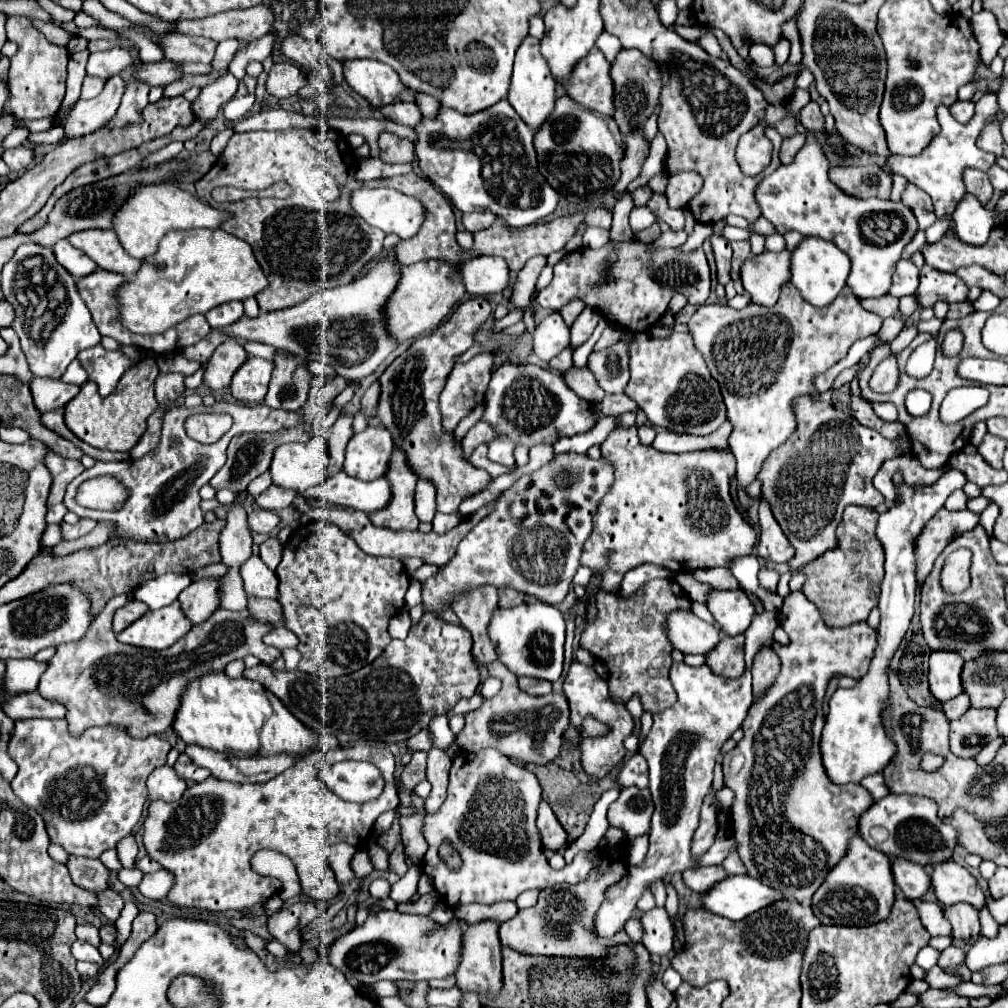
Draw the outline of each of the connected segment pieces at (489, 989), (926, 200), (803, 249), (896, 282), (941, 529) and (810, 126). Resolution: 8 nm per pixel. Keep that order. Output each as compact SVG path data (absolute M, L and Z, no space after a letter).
M480 920L470 924L464 932L464 952L456 974L456 986L478 992L482 998L492 998L502 986L502 944L498 940L498 924L496 920Z
M908 184L908 188L902 194L902 200L912 208L920 229L925 231L935 223L936 216L933 203L926 192L916 188L914 184Z
M804 238L796 250L792 250L790 256L790 282L798 288L798 292L802 294L802 298L814 306L826 306L830 304L838 292L844 288L846 284L846 276L850 272L850 260L848 256L836 248L834 244L822 240L822 238Z
M900 260L896 266L896 272L894 272L890 294L896 298L912 296L918 288L918 274L920 274L920 270L910 260Z
M946 508L938 510L936 516L924 526L918 540L914 541L916 556L916 580L921 586L934 566L934 560L942 554L950 538L958 536L958 532L968 532L978 524L980 516L970 510L950 512Z
M808 102L802 110L800 110L800 124L808 130L808 132L826 132L824 126L824 116L820 112L820 106L816 102Z

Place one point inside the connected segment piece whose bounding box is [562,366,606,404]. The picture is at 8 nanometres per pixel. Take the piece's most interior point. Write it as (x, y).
(581, 380)

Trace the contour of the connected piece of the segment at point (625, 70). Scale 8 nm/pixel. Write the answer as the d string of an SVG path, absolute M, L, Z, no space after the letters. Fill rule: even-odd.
M622 50L618 54L618 60L612 64L612 82L614 82L614 120L620 128L620 134L626 136L628 132L640 130L644 126L644 122L654 114L656 106L658 106L658 92L660 92L660 68L658 64L654 64L654 60L646 58L640 50ZM652 68L654 68L654 76L652 76Z

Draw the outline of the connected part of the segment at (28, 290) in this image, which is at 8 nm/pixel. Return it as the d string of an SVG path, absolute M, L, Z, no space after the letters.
M22 244L2 268L2 292L4 300L14 304L16 318L12 330L20 338L22 352L28 358L30 372L34 376L60 380L76 354L98 344L102 338L90 318L88 308L78 296L74 278L56 262L50 248Z

